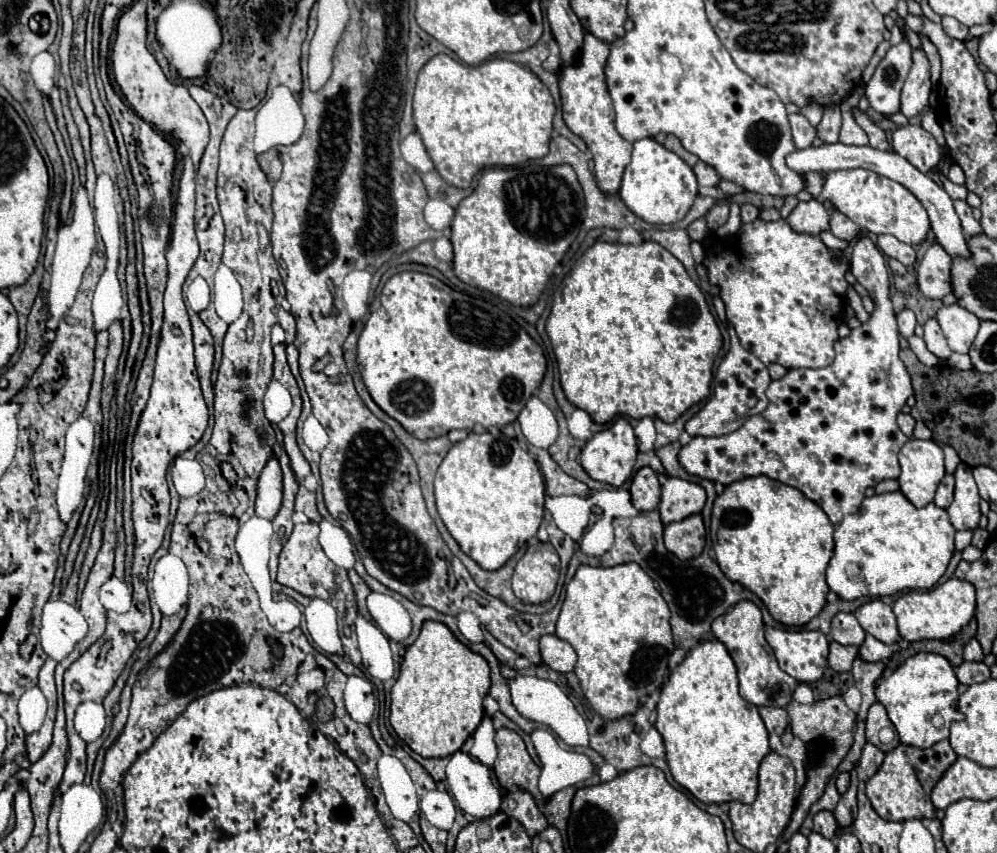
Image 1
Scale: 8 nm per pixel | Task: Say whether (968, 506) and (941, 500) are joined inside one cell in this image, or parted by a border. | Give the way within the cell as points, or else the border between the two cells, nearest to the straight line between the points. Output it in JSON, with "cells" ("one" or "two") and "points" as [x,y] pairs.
{"cells":"two","points":[[947,510],[948,507],[950,507],[950,505],[952,504],[954,498],[954,474]]}

